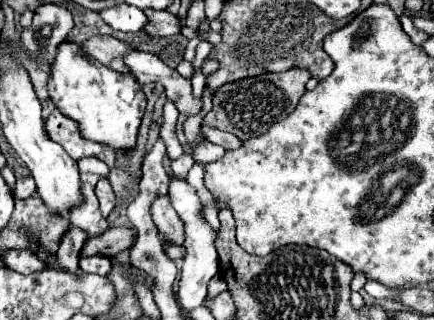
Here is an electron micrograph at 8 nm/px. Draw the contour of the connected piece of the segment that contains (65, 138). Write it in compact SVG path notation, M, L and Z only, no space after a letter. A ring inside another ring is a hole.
M54 109L46 119L46 133L48 137L52 137L52 141L62 145L64 151L68 151L68 155L76 161L84 157L96 157L104 149L104 145L82 139L76 121L62 115L58 109Z

